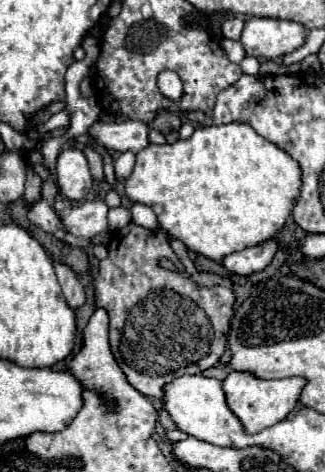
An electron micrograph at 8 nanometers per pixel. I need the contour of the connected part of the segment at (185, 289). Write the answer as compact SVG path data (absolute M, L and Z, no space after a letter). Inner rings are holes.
M129 222L115 232L107 250L109 254L101 260L99 276L95 278L95 304L109 312L111 350L129 384L145 396L161 398L163 386L173 380L167 376L179 368L197 364L205 356L211 360L209 368L217 366L227 346L235 294L225 286L201 288L183 272L161 268L157 262L163 256L179 266L179 258L161 228L147 230ZM173 294L187 302L165 302L171 300Z

